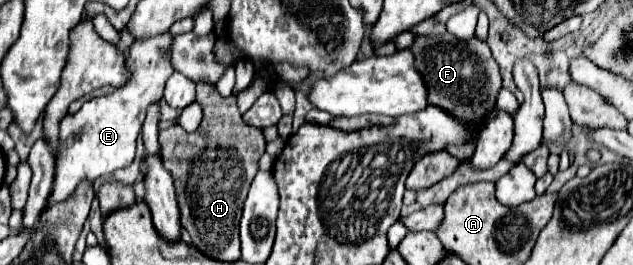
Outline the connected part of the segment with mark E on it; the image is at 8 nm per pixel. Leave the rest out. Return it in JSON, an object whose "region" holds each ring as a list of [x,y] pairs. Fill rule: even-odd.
{"region":[[[168,32],[154,38],[138,38],[128,52],[130,82],[126,82],[122,90],[86,102],[78,114],[68,114],[60,122],[60,154],[56,160],[56,178],[50,202],[66,200],[84,178],[96,182],[98,178],[112,176],[116,170],[132,164],[136,136],[142,130],[148,106],[162,98],[164,84],[174,72],[168,56],[170,44],[172,36]]]}

